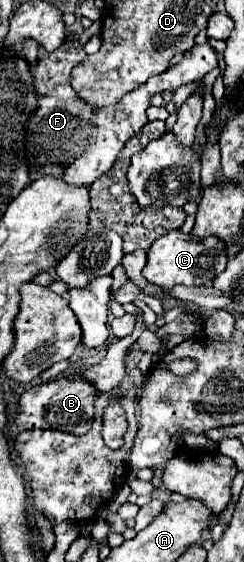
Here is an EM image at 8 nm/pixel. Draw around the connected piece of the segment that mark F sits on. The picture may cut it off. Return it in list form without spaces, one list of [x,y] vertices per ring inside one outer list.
[[[194,45],[182,61],[172,65],[168,71],[150,77],[136,91],[124,95],[120,103],[114,103],[112,107],[92,107],[84,103],[84,99],[76,97],[76,91],[72,91],[72,85],[68,83],[70,73],[78,65],[78,59],[82,59],[82,55],[84,47],[58,47],[56,51],[52,51],[52,55],[44,55],[44,51],[38,51],[34,83],[42,99],[26,131],[26,151],[28,161],[32,163],[30,173],[36,171],[62,175],[66,183],[72,185],[94,183],[102,173],[112,169],[116,155],[122,151],[124,143],[148,123],[144,113],[146,107],[150,107],[150,99],[154,95],[164,93],[166,89],[176,89],[180,85],[192,83],[194,79],[200,79],[208,71],[218,67],[216,51],[210,45]]]

